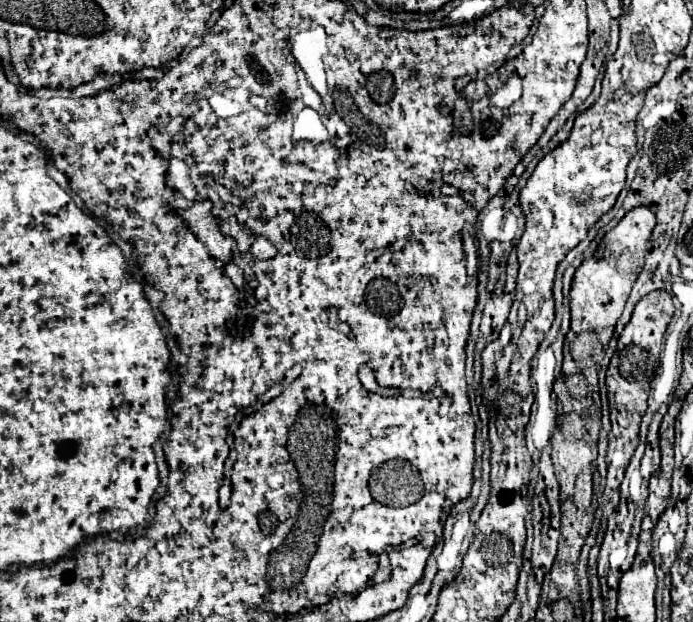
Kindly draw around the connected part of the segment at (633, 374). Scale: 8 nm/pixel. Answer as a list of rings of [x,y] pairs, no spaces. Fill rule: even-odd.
[[[655,290],[637,302],[629,324],[621,332],[617,342],[617,352],[611,358],[607,370],[607,392],[609,392],[609,408],[613,424],[609,438],[639,438],[641,422],[635,422],[635,418],[643,418],[647,410],[649,384],[653,380],[655,366],[659,362],[663,334],[671,316],[673,316],[671,294],[667,290]],[[615,418],[619,418],[619,422],[615,422]]]

